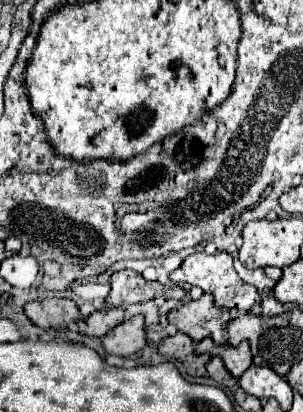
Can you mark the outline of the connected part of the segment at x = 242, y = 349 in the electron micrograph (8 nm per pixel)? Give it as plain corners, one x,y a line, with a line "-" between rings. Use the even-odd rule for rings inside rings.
244,340
238,346
224,346
220,350
220,356
226,364
226,368
230,370
230,374
234,378
240,378
250,366
252,366
252,352
250,352
250,342

